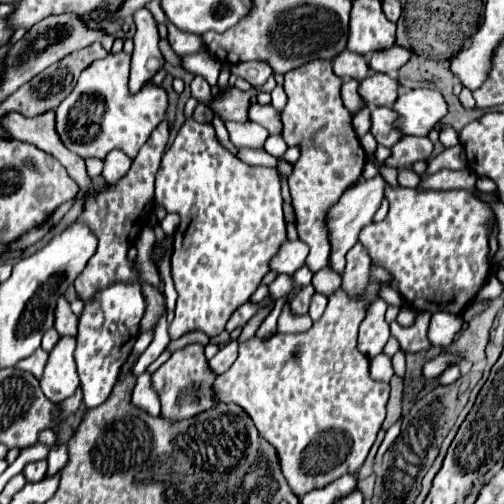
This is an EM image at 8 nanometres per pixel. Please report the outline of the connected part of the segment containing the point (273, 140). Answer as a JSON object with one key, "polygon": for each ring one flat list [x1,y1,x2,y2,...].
{"polygon":[[270,135,266,142,265,142,265,146,264,149,272,156,274,156,275,158,280,158,284,155,284,153,286,152,288,146,287,144,284,142,284,139,282,138,282,136,279,135]]}

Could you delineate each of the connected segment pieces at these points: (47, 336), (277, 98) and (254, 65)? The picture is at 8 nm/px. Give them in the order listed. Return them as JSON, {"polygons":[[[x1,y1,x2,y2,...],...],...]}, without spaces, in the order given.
{"polygons":[[[51,328,50,330,47,330,44,333,44,336,41,342,41,348,47,352,50,352,50,350,54,348,54,346,56,345,59,339,60,339,60,335,56,331,56,329]],[[277,85,271,92,271,104,275,109,281,111,287,101,286,93,284,92,283,86]],[[240,62,232,66,232,74,248,80,254,88,258,88,272,76,272,68,264,62]]]}

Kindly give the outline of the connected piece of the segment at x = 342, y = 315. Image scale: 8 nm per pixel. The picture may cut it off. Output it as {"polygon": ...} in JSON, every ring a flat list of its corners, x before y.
{"polygon":[[370,264,368,284,364,294,350,296,338,288,328,296,328,306,322,318,304,334,274,334,266,340,250,338,240,344,240,352,232,368,218,376,212,384,216,404,238,404,252,418,260,438,272,444,280,458,282,474,296,496,318,490,340,478,342,474,356,474,364,464,376,434,386,416,386,402,390,386,370,378,370,360,356,348,358,326,364,320,368,306,380,296,382,286,390,286,392,276,378,264]]}

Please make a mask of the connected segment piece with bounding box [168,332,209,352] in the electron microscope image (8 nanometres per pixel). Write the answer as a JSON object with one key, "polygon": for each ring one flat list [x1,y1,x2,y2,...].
{"polygon":[[190,332,190,334,186,334,186,336,182,336,182,338,174,340,174,342,170,342,168,344,168,350,174,352,176,348,182,348,186,344,192,344,192,342,200,342,200,344,206,346,209,343,209,337,206,334,202,334,202,332]]}

